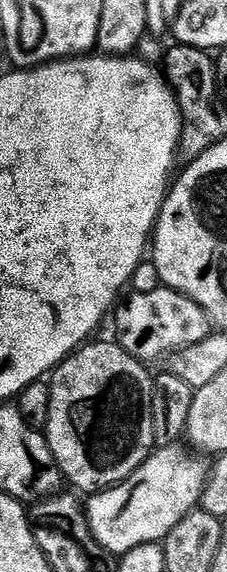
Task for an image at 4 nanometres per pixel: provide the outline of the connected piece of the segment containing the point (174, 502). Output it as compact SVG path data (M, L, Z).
M169 444L166 450L160 450L150 454L149 459L118 486L108 486L105 490L96 491L90 497L93 499L85 506L85 518L89 521L89 531L93 533L93 539L110 555L120 556L143 544L160 543L169 535L171 528L179 524L179 520L198 509L201 493L205 491L205 484L209 481L210 463L205 463L206 459L196 453L189 455L187 451L180 450L177 444Z

